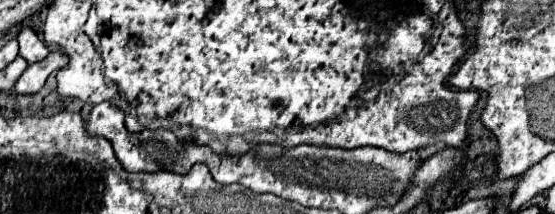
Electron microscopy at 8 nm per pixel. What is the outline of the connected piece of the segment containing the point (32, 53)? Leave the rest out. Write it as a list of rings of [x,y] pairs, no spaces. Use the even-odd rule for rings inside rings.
[[[25,27],[19,37],[19,55],[27,61],[27,63],[37,63],[37,61],[43,61],[47,55],[49,55],[49,49],[47,45],[37,37],[37,33],[29,27]]]

